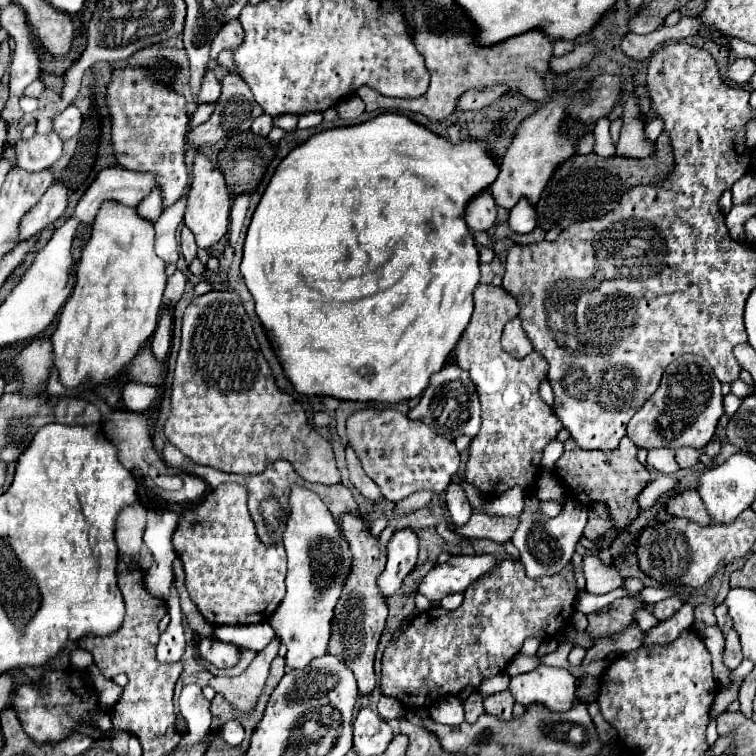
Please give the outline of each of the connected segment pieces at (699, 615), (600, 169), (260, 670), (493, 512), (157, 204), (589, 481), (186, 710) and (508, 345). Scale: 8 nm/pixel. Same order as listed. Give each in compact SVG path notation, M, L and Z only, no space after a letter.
M708 604L696 606L696 620L704 622L704 624L716 624L716 618L712 614L712 606L708 606Z
M666 132L660 134L652 156L642 158L642 160L640 158L622 158L622 156L600 158L594 152L590 152L584 156L578 154L576 158L570 158L568 162L564 162L560 166L560 170L556 170L556 174L552 176L552 182L544 188L544 194L540 196L540 202L536 204L538 228L544 228L544 230L550 230L552 226L566 228L572 222L604 216L616 208L616 204L620 202L620 196L626 190L630 190L638 184L662 182L674 166L672 148L670 148L670 140L668 140Z
M276 636L264 650L256 654L252 664L244 670L244 674L236 678L212 678L210 686L238 710L244 710L244 712L252 710L268 678L270 664L278 654L278 646L280 646L280 638Z
M512 488L500 498L486 500L482 504L482 512L488 516L516 516L524 510L524 490Z
M152 190L138 206L136 212L140 218L148 220L148 222L156 222L156 218L160 218L162 214L162 202L160 202L160 192Z
M572 438L564 442L566 450L564 456L556 462L556 476L562 478L566 490L576 496L580 504L588 502L600 502L608 506L608 516L614 522L614 528L618 532L624 532L638 516L640 506L638 506L638 494L646 488L650 482L650 472L646 466L642 466L636 458L636 444L630 438L622 438L620 446L612 452L592 452L592 450L582 450Z
M198 684L184 686L178 706L180 706L180 714L188 724L188 736L184 736L182 742L192 744L192 738L194 742L204 738L204 734L208 734L210 730L212 716L210 716L210 702L204 698L202 688Z
M514 318L512 322L508 322L504 326L504 332L502 332L502 346L504 350L508 350L508 354L512 354L514 358L524 358L528 356L534 348L528 340L528 336L524 334L522 330L522 320L520 318Z

